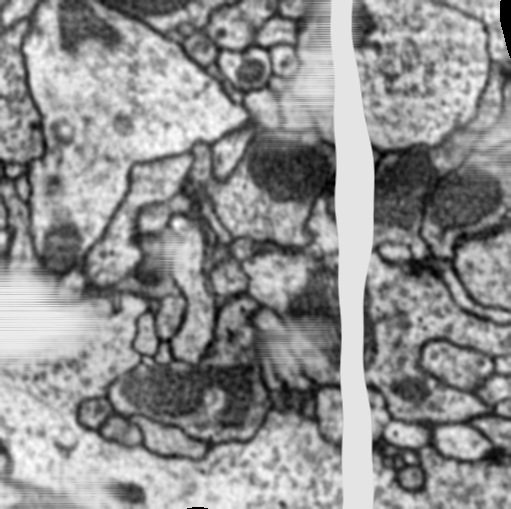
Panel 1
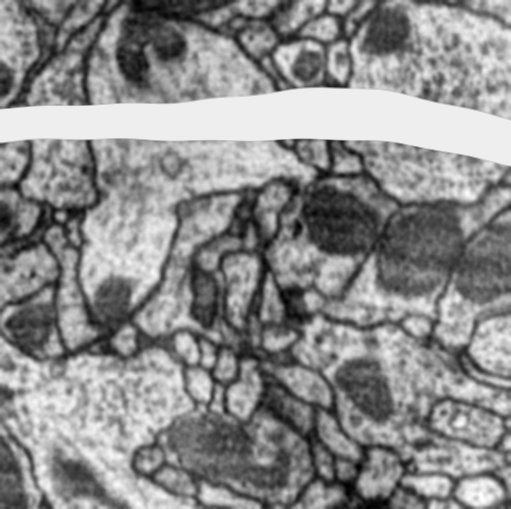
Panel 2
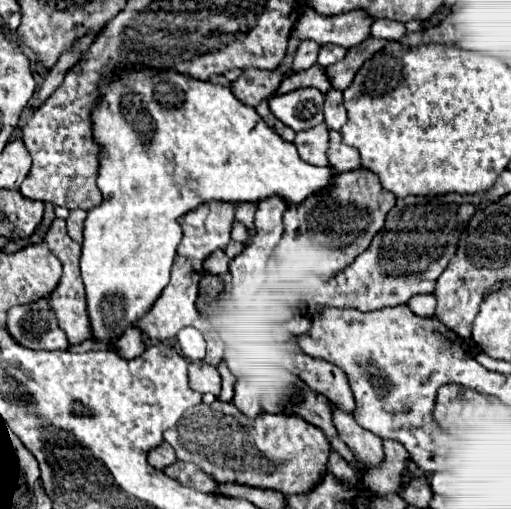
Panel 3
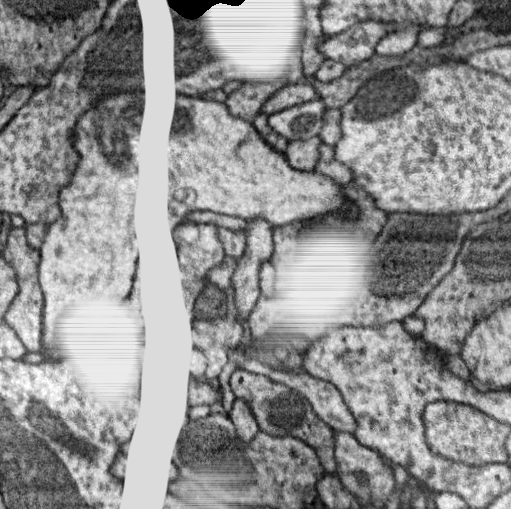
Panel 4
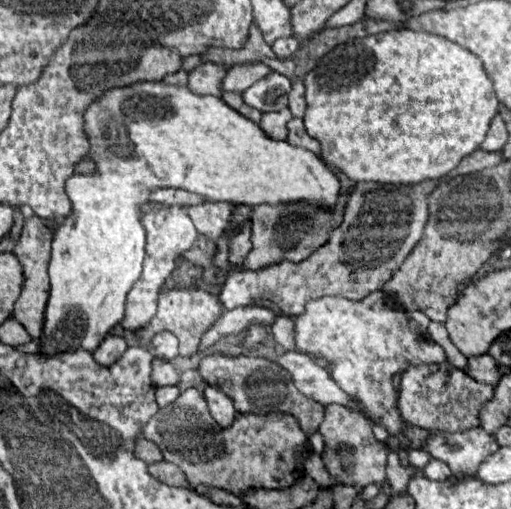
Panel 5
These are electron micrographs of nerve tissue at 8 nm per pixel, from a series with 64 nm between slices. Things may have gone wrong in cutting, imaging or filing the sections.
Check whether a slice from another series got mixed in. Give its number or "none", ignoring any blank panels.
none

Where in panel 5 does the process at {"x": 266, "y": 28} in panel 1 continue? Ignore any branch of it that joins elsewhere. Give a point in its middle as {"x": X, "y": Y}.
{"x": 239, "y": 77}

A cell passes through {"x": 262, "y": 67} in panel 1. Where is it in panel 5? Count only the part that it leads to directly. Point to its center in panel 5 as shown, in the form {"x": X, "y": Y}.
{"x": 271, "y": 94}

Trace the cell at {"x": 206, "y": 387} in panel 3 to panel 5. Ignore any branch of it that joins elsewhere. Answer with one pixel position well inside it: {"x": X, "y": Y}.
{"x": 165, "y": 374}

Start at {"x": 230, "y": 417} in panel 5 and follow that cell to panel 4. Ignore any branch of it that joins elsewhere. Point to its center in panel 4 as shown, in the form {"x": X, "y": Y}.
{"x": 246, "y": 426}

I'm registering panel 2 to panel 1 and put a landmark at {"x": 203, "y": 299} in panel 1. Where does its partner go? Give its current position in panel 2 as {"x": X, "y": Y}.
{"x": 251, "y": 352}

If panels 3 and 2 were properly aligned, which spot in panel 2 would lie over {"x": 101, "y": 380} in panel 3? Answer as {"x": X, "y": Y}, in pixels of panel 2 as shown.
{"x": 94, "y": 383}

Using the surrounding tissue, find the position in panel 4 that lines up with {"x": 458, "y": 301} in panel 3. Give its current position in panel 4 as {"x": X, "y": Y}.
{"x": 448, "y": 319}

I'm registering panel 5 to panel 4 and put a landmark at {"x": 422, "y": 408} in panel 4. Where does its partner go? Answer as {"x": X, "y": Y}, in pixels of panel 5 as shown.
{"x": 402, "y": 376}

